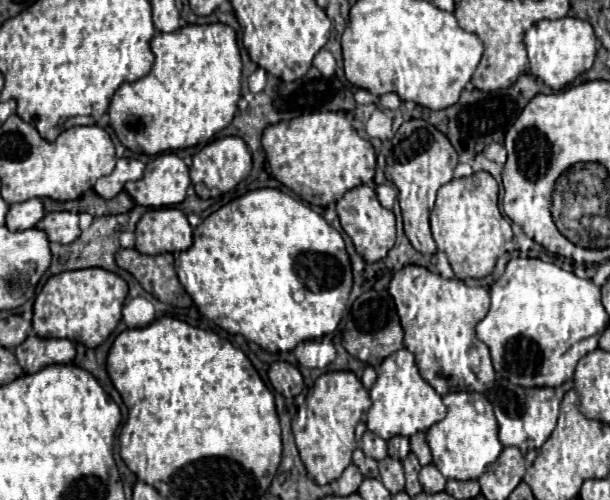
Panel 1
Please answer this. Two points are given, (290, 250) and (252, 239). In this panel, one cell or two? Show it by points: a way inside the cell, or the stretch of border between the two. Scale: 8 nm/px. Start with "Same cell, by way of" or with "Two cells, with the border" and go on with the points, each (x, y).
Same cell, by way of (276, 250), (253, 250)

